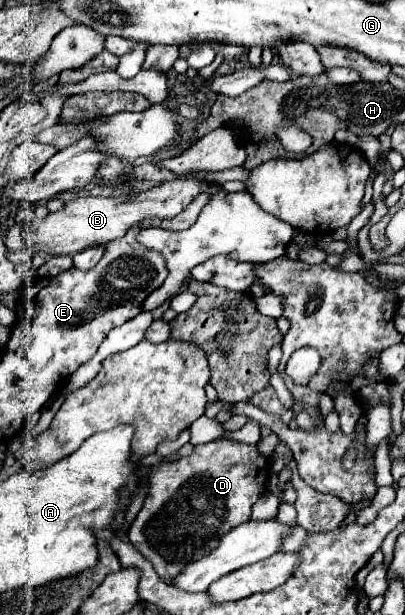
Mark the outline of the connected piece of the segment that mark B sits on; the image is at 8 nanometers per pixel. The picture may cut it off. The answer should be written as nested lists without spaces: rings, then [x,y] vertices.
[[[176,179],[158,187],[146,189],[130,197],[100,197],[80,195],[68,201],[60,211],[48,213],[44,219],[32,219],[24,223],[22,239],[30,253],[50,255],[76,255],[92,245],[106,245],[108,241],[120,239],[132,225],[146,217],[174,217],[178,215],[198,193],[204,183],[196,179]]]

